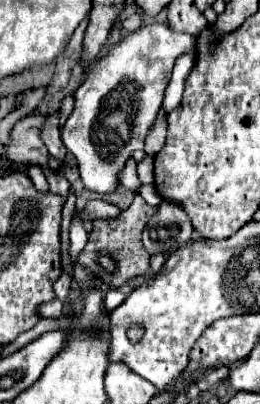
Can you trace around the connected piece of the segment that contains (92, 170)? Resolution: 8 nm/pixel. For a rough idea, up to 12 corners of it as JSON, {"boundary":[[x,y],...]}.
{"boundary":[[153,22],[103,54],[61,128],[87,190],[143,150],[195,36]]}

